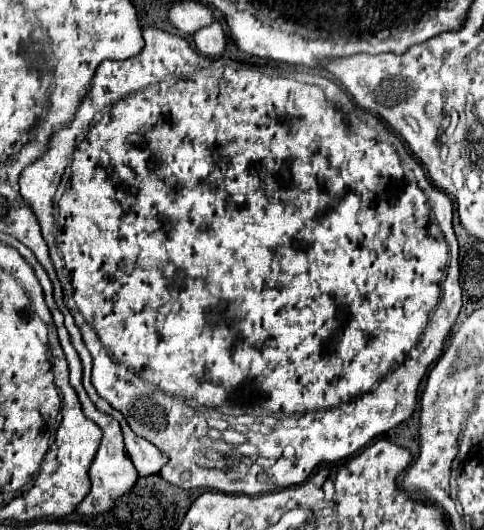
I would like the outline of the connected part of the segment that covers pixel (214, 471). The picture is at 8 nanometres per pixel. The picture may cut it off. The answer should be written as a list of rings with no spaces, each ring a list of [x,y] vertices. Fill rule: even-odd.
[[[145,28],[145,30],[143,30],[143,40],[145,40],[145,46],[143,46],[143,50],[141,50],[137,56],[133,56],[133,58],[129,58],[129,60],[123,60],[123,62],[103,62],[103,64],[95,70],[95,76],[93,76],[93,80],[91,80],[91,86],[89,86],[87,94],[83,96],[83,100],[81,100],[79,108],[77,108],[73,120],[67,122],[67,124],[63,124],[59,130],[55,130],[53,136],[51,136],[51,140],[49,140],[49,144],[47,144],[45,154],[43,154],[39,160],[35,160],[33,164],[29,164],[29,166],[21,172],[21,178],[19,178],[21,196],[31,204],[31,208],[33,208],[37,220],[39,220],[43,240],[45,240],[47,246],[49,246],[51,262],[53,262],[55,272],[57,272],[57,276],[59,276],[59,282],[61,282],[61,286],[63,286],[65,304],[71,308],[71,314],[73,314],[75,322],[77,322],[79,328],[83,330],[85,346],[89,348],[89,352],[91,352],[91,356],[93,356],[93,386],[95,386],[95,390],[97,390],[115,410],[119,410],[119,412],[125,416],[127,424],[131,426],[131,430],[133,430],[137,436],[141,436],[141,438],[145,438],[145,440],[149,440],[151,444],[155,444],[155,446],[169,458],[169,462],[159,470],[161,478],[167,480],[167,482],[173,484],[173,486],[179,486],[179,488],[209,488],[209,490],[231,492],[231,494],[247,494],[247,496],[265,494],[265,492],[277,490],[277,488],[289,488],[289,486],[301,484],[301,482],[315,470],[315,466],[319,466],[319,464],[323,464],[323,462],[335,462],[335,460],[353,456],[353,454],[359,452],[363,446],[367,446],[375,436],[379,436],[379,434],[383,434],[383,432],[395,428],[397,424],[405,422],[414,412],[418,404],[418,390],[419,384],[421,384],[421,378],[425,376],[425,372],[427,372],[427,368],[433,364],[433,360],[437,360],[437,358],[441,356],[441,352],[443,352],[443,342],[445,342],[445,338],[449,336],[449,330],[453,328],[453,324],[455,324],[455,320],[457,320],[457,316],[459,316],[459,310],[461,310],[463,305],[463,291],[461,284],[459,284],[459,245],[452,224],[453,202],[449,200],[449,196],[447,196],[445,192],[439,194],[439,190],[427,180],[427,176],[425,176],[423,168],[417,164],[417,160],[407,154],[402,140],[390,130],[387,130],[379,118],[371,113],[368,113],[368,118],[364,118],[367,112],[365,112],[365,115],[364,113],[362,113],[362,115],[361,113],[357,113],[357,108],[355,108],[355,104],[351,102],[351,97],[348,98],[347,88],[345,88],[331,72],[327,72],[325,66],[323,66],[323,62],[325,62],[325,60],[331,62],[331,58],[323,58],[323,60],[321,60],[321,68],[309,68],[309,66],[297,66],[297,64],[289,65],[287,63],[277,63],[276,65],[266,64],[258,67],[224,57],[213,59],[213,64],[211,64],[211,58],[205,58],[205,56],[197,54],[197,52],[191,48],[191,44],[189,44],[185,38],[181,38],[181,36],[167,34],[167,32],[157,30],[157,28]],[[105,106],[109,106],[107,112],[101,116],[99,122],[93,122],[93,126],[89,128],[91,118],[95,116],[97,111]],[[68,166],[70,167],[70,183],[68,183],[65,188],[65,194],[61,196],[61,199],[57,202],[55,201],[55,208],[53,208],[55,192],[57,192],[59,182],[61,182],[61,176],[63,176],[63,172],[65,172],[65,168]],[[179,280],[183,280],[183,302],[179,300],[179,288],[177,288],[177,286],[181,284]],[[71,286],[73,286],[73,300],[75,300],[75,304],[77,304],[79,310],[75,310],[75,306],[71,306]],[[137,374],[139,374],[143,380],[151,382],[153,386],[147,384],[147,382],[143,382]],[[227,454],[235,454],[237,458],[231,460]]]

